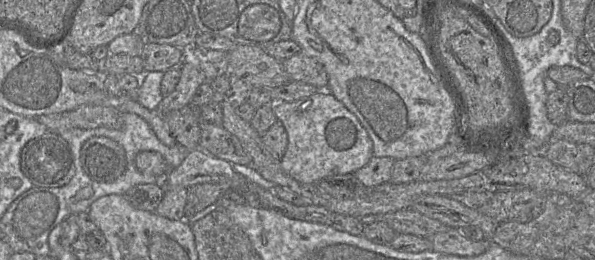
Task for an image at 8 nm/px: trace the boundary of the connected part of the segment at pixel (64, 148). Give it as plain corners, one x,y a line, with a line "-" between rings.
55,131
26,143
21,150
20,167
34,186
62,187
75,174
71,149

